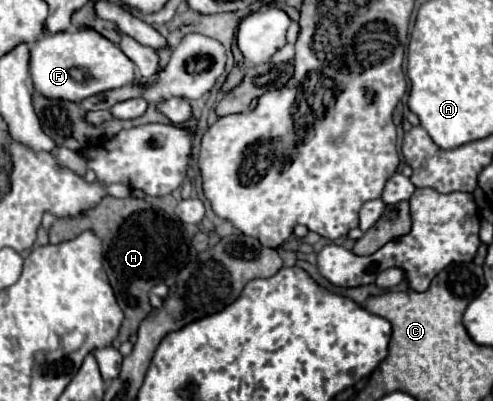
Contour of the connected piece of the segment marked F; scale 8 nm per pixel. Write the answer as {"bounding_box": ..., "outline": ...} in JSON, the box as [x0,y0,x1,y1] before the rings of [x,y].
{"bounding_box":[30,27,136,103],"outline":[[[82,27],[74,33],[62,31],[38,39],[30,49],[30,73],[40,95],[80,103],[90,95],[130,85],[136,79],[136,65],[116,43],[90,27]]]}

